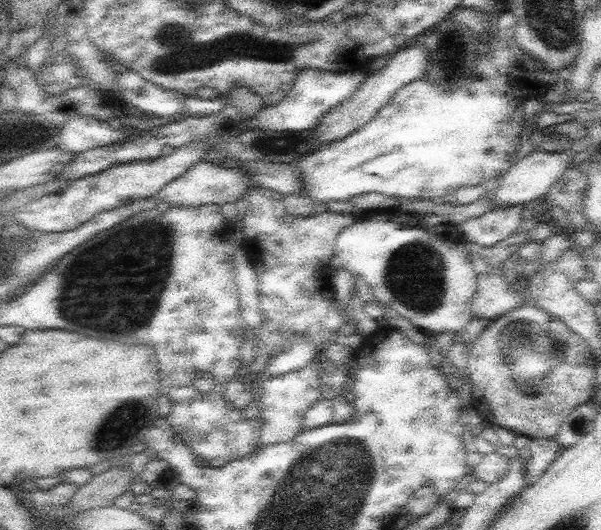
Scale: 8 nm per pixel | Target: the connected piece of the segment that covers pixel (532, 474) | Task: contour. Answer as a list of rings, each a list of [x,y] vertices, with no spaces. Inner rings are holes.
[[[530,439],[526,448],[528,460],[525,487],[534,485],[546,473],[546,469],[558,459],[562,451],[562,445],[556,439]]]

